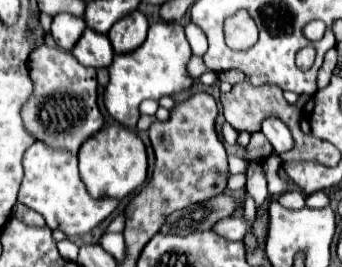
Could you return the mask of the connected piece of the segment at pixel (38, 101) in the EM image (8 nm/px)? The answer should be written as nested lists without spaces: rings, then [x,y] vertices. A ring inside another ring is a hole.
[[[46,44],[38,46],[30,54],[28,66],[34,82],[34,96],[22,108],[26,128],[32,134],[38,134],[38,140],[50,142],[50,146],[66,146],[66,150],[76,154],[80,144],[104,124],[96,104],[96,70],[82,66],[74,54],[62,48],[50,48]],[[50,100],[74,100],[76,104],[48,104]]]

